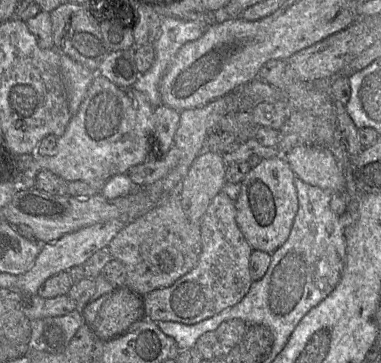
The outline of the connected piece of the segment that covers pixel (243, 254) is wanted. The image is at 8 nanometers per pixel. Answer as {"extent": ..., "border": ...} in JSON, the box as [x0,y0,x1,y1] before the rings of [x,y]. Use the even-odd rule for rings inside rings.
{"extent":[138,191,253,324],"border":[[[223,191],[214,197],[201,218],[200,231],[202,250],[197,265],[170,287],[138,297],[143,305],[141,320],[196,324],[235,306],[248,293],[253,283],[250,275],[253,249],[237,224],[235,201]]]}

